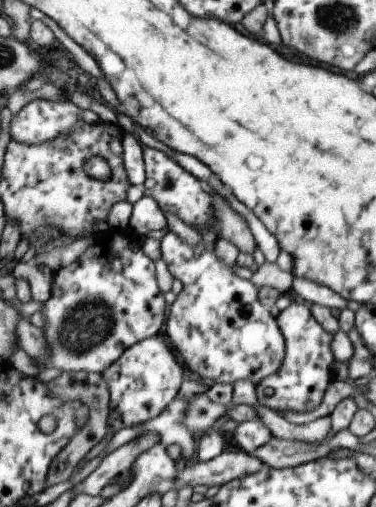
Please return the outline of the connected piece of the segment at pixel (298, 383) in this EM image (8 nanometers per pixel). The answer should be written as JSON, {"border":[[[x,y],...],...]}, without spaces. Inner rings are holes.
{"border":[[[293,300],[277,314],[275,321],[284,340],[284,358],[276,374],[270,374],[256,384],[256,400],[279,415],[282,412],[310,412],[320,404],[328,384],[334,381],[334,374],[330,370],[332,336],[314,320],[310,308]]]}

